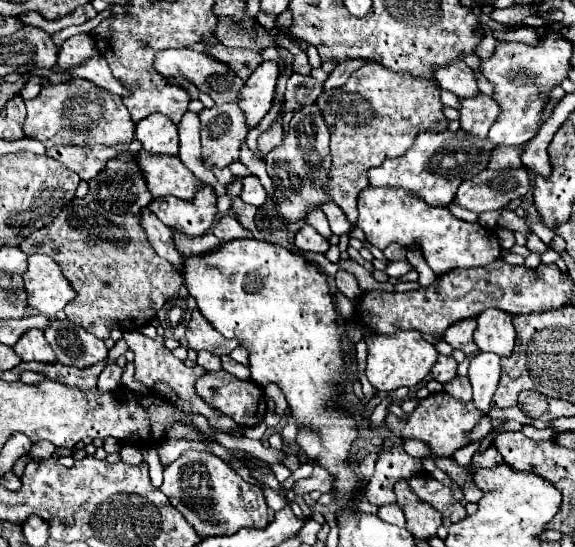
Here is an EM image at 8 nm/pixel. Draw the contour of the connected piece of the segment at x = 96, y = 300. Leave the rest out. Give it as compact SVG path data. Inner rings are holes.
M121 152L117 158L107 162L97 178L89 180L89 194L85 198L71 200L71 204L67 204L67 208L63 208L49 226L35 230L27 240L21 242L25 254L47 254L61 266L63 276L69 280L77 294L75 300L63 308L67 320L83 326L87 332L101 340L109 338L109 330L113 328L123 332L141 330L183 286L181 272L151 248L143 228L139 226L139 210L151 200L153 198L145 188L139 168L135 166L135 154Z

